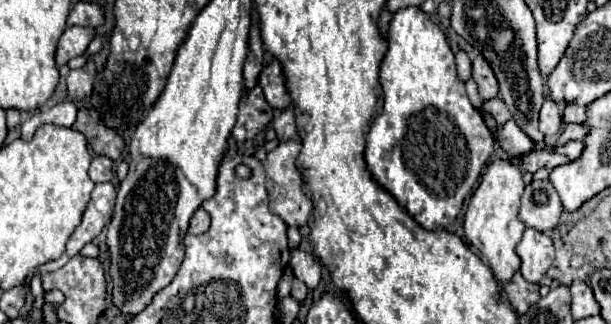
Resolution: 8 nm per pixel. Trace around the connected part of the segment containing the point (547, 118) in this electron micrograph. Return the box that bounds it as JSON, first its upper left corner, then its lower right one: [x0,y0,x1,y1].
[539,100,561,136]

